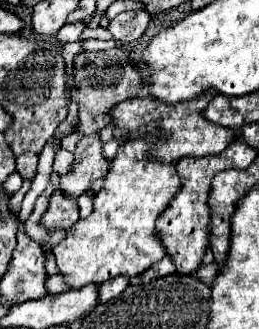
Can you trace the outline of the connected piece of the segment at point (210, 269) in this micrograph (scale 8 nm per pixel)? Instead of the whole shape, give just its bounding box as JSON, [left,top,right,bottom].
[196,262,220,282]

